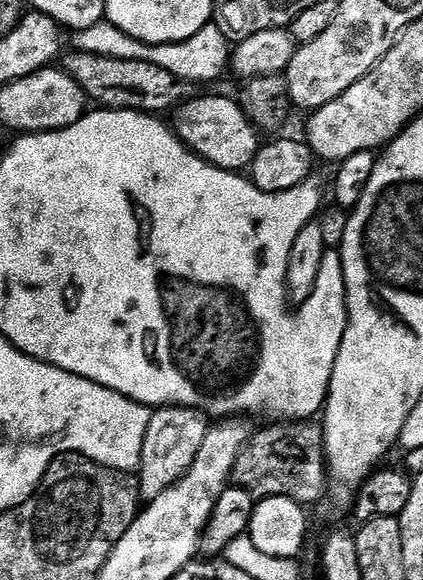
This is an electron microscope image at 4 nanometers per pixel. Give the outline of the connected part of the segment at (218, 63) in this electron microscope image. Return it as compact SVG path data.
M105 18L90 26L90 30L75 33L74 40L75 51L122 60L150 62L154 66L162 66L162 70L170 70L170 74L180 80L191 80L197 86L218 79L230 66L230 42L224 37L222 30L218 30L215 22L202 26L202 30L194 34L194 38L186 38L177 44L144 44L141 40L130 38Z

